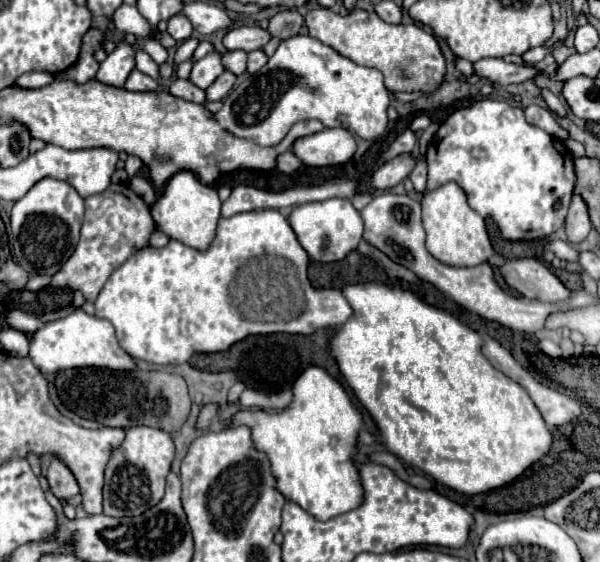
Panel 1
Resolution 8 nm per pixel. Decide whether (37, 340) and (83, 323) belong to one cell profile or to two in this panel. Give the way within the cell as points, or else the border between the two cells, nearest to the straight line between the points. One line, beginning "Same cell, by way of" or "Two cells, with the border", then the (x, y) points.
Same cell, by way of (50, 330)

